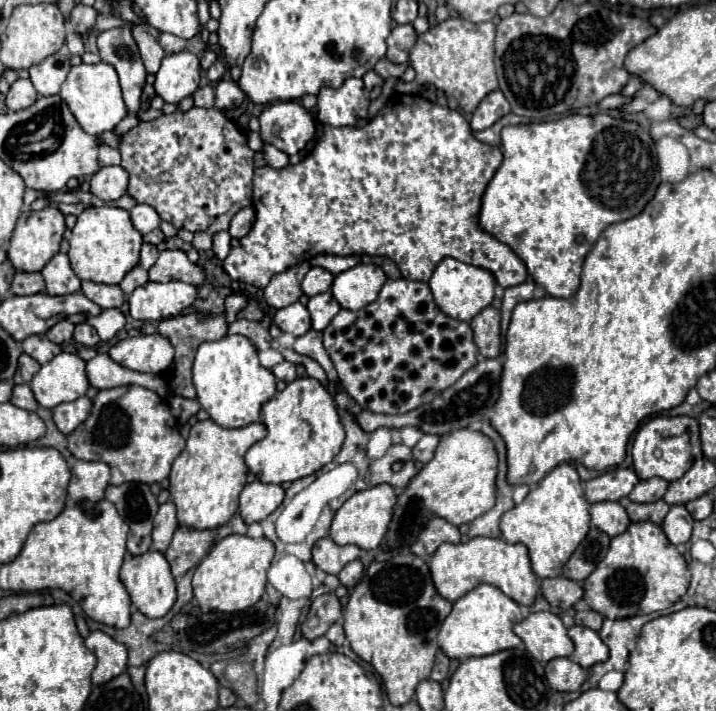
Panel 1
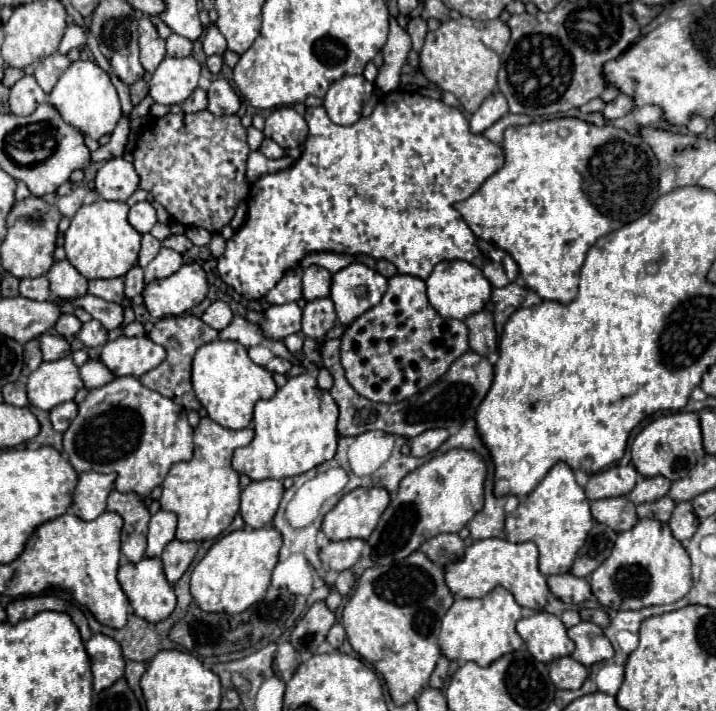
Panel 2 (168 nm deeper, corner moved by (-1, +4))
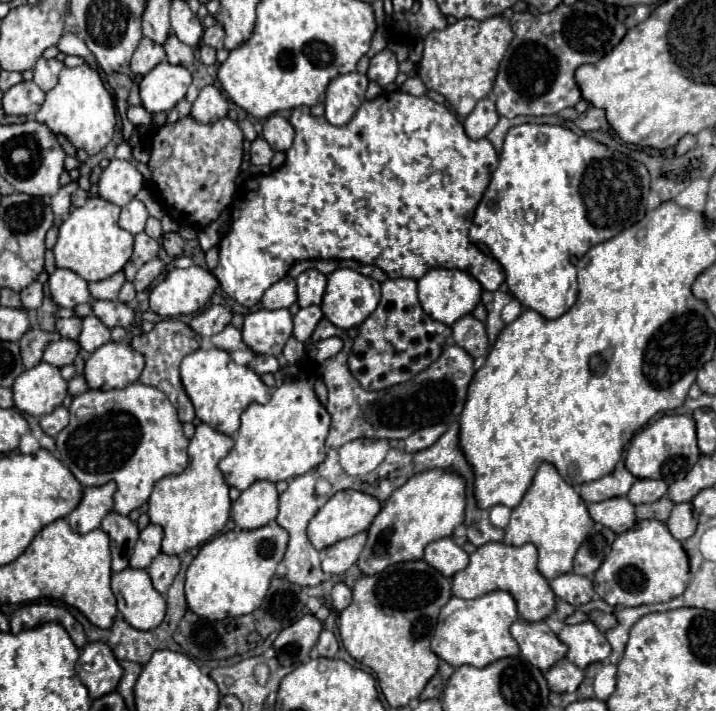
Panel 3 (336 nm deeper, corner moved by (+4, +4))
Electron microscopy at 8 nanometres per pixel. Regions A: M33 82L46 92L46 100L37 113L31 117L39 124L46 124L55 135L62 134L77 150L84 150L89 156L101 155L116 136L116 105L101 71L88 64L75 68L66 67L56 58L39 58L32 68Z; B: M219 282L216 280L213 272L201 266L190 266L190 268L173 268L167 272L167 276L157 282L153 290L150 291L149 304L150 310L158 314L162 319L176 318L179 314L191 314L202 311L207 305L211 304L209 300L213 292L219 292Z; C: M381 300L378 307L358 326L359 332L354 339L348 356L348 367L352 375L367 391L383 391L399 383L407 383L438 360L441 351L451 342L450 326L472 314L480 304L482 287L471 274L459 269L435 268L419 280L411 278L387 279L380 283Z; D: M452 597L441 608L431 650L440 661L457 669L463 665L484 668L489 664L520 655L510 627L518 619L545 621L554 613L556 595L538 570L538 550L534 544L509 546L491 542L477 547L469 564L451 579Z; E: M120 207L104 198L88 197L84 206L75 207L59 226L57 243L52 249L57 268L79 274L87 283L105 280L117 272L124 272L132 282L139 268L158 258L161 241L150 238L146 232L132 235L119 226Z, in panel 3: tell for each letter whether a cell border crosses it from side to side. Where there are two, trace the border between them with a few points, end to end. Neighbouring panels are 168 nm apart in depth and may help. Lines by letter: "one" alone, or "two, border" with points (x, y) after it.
A: two, border (66, 67), (59, 73), (57, 82), (46, 93)
B: one
C: two, border (416, 281), (417, 298), (420, 306), (433, 319), (445, 323), (449, 327)
D: two, border (452, 595), (471, 598), (494, 589), (502, 589), (514, 599), (518, 618)
E: two, border (134, 235), (131, 254), (122, 270)

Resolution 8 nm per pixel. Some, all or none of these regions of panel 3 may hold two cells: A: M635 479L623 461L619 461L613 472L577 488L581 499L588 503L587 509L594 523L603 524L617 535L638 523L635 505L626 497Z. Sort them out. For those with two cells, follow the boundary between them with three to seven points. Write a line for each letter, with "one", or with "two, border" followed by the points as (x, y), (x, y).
A: two, border (625, 497), (618, 495), (588, 503)

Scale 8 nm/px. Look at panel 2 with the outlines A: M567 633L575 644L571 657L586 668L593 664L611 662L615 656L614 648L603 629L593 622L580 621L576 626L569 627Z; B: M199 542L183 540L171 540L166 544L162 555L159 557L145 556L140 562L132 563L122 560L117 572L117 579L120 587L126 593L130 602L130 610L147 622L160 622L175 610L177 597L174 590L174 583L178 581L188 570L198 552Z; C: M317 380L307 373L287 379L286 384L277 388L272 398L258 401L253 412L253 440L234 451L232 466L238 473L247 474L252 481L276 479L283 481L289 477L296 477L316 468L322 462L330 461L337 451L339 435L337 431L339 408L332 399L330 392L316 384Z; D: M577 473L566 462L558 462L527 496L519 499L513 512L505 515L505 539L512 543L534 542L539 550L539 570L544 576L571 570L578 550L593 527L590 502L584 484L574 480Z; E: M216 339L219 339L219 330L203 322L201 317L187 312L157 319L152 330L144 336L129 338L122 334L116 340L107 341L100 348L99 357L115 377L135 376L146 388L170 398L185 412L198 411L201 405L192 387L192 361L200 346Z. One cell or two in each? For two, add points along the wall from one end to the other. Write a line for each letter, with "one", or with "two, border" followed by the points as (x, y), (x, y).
A: one
B: two, border (159, 556), (163, 565), (164, 575), (173, 584)
C: one
D: one
E: two, border (146, 335), (158, 343), (164, 349), (166, 355), (160, 363), (146, 371), (139, 379)

